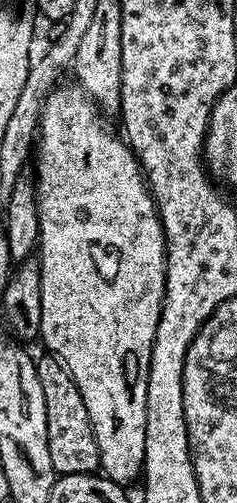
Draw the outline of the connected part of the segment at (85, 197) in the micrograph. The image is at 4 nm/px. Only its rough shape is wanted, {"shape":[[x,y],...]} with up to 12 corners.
{"shape":[[78,85],[40,113],[40,339],[141,478],[164,230]]}

